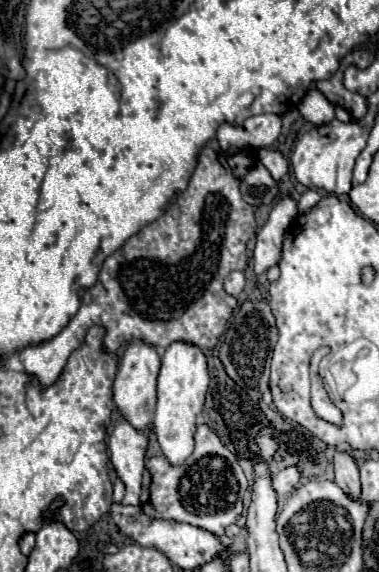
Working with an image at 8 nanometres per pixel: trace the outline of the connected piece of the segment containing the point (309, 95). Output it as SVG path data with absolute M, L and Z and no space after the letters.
M310 88L306 92L298 110L304 116L304 120L308 120L312 124L318 124L318 120L320 120L320 124L328 124L330 120L334 120L334 106L316 88Z

